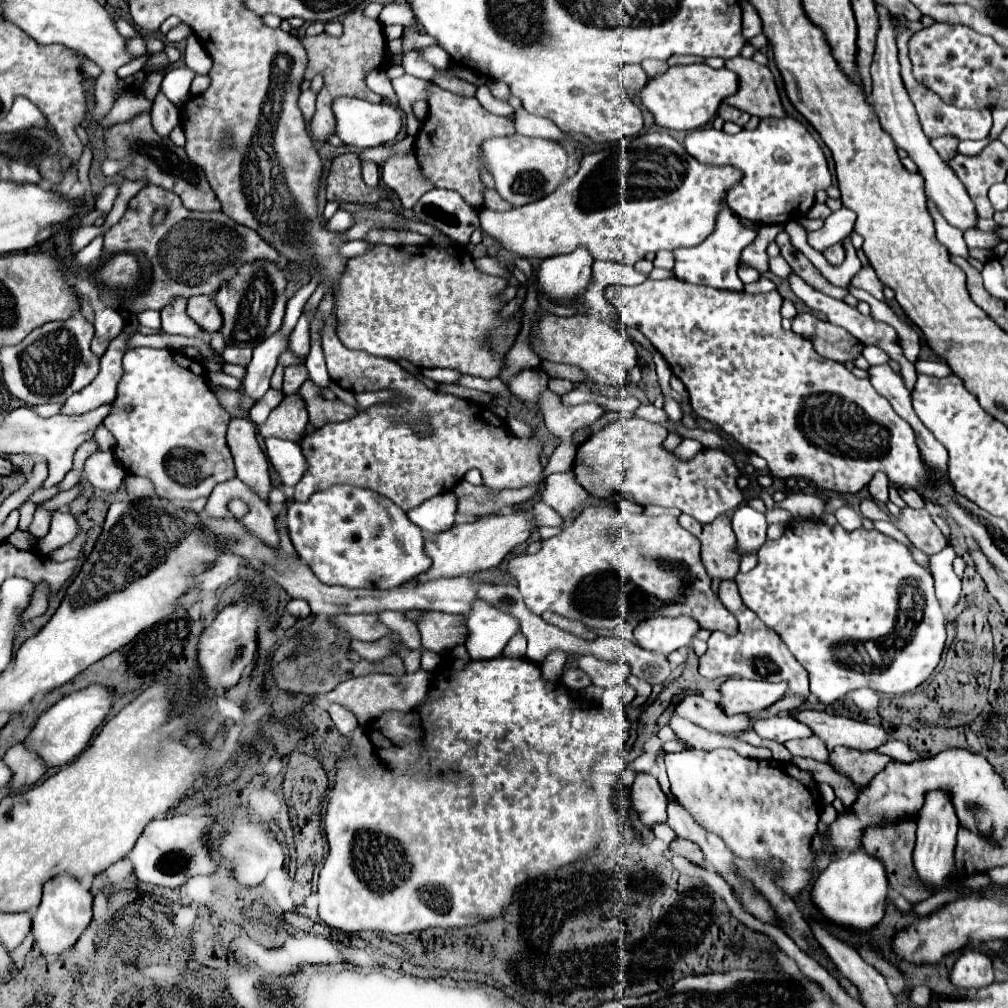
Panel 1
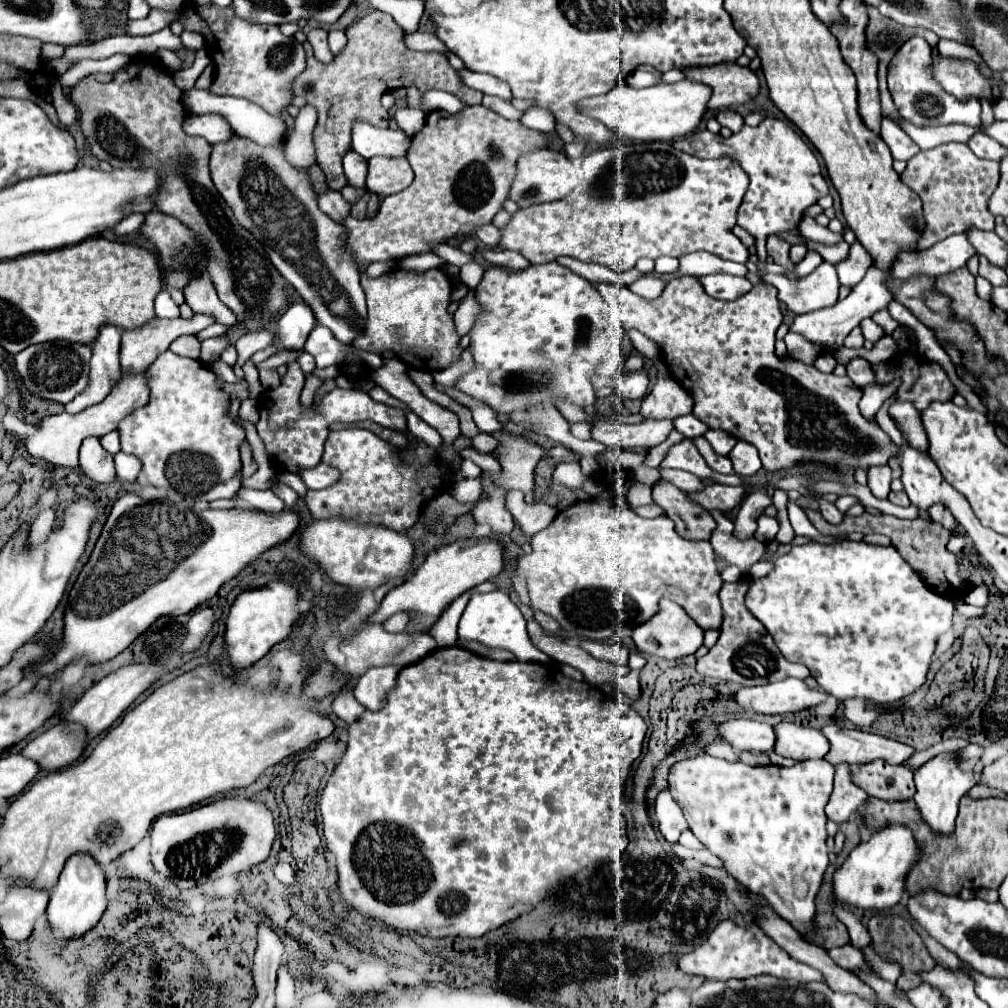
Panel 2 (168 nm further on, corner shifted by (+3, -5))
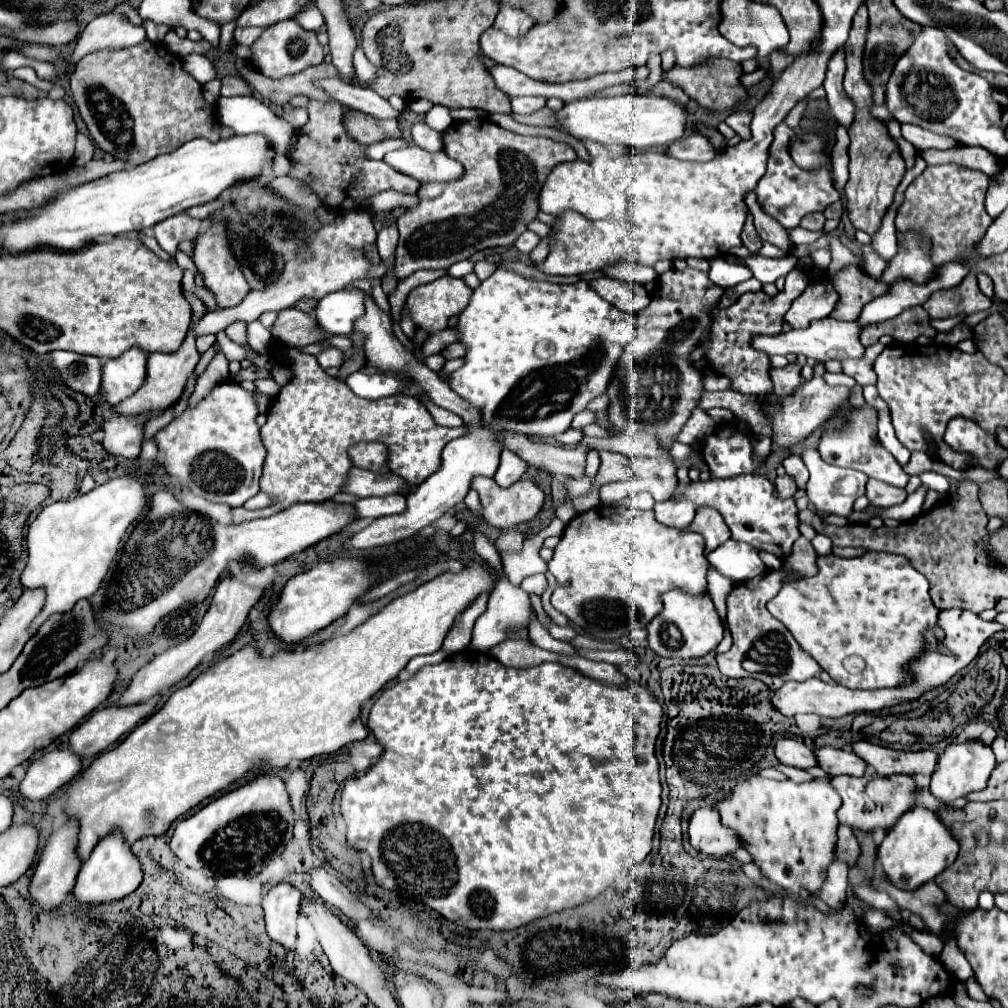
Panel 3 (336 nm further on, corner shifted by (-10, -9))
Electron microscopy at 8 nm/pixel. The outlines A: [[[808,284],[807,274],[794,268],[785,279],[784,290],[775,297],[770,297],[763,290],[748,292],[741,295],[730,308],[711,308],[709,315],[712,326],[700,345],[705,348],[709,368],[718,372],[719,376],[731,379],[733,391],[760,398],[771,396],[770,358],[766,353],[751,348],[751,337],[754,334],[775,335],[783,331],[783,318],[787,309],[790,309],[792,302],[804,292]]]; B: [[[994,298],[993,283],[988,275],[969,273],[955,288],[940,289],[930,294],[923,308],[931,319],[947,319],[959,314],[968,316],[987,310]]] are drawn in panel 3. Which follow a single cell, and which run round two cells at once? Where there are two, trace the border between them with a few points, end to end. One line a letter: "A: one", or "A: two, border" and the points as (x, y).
A: one
B: two, border (977, 274), (975, 278), (977, 280), (977, 287), (991, 300)

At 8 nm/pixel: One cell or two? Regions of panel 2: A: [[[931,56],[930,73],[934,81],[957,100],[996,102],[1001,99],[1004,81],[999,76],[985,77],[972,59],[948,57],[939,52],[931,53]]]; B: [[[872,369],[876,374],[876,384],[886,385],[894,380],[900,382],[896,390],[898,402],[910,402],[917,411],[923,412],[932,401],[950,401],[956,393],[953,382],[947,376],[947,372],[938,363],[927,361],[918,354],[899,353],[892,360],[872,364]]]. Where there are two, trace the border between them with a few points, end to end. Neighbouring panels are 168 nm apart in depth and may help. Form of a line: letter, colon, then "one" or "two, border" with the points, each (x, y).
A: one
B: one

